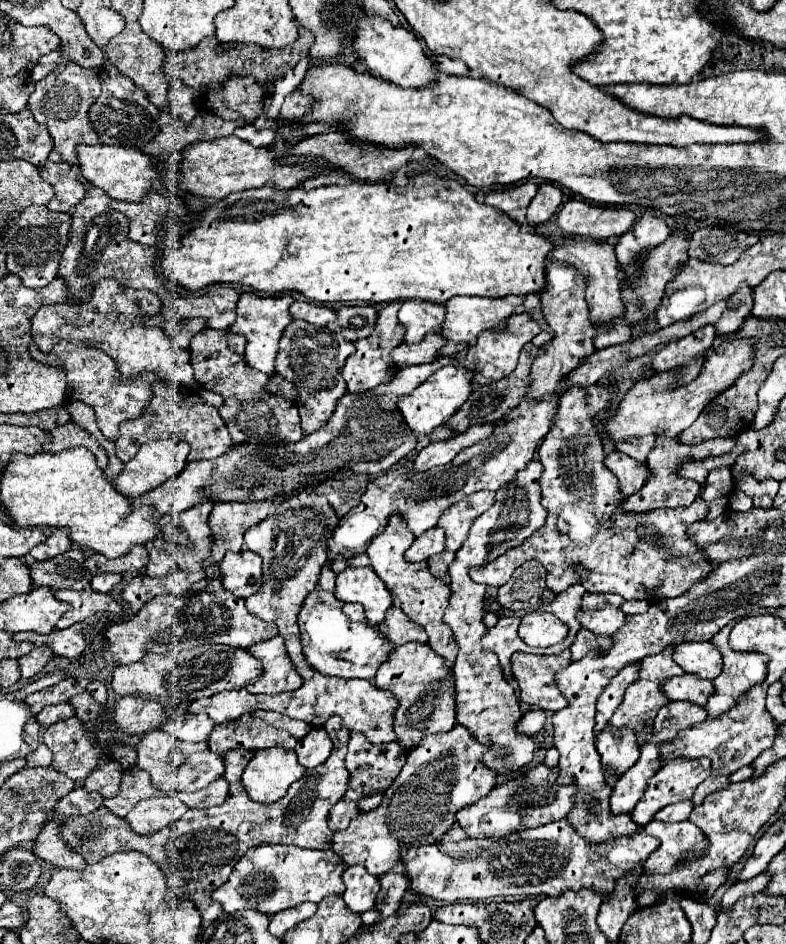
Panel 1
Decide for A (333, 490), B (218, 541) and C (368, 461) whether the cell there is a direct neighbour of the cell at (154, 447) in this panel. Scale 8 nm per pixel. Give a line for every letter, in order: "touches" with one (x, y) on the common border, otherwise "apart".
A: apart
B: apart
C: touches (162, 483)

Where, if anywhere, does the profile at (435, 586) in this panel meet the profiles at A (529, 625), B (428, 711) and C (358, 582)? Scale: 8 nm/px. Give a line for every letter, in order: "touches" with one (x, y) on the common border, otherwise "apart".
A: apart
B: touches (439, 655)
C: touches (383, 581)

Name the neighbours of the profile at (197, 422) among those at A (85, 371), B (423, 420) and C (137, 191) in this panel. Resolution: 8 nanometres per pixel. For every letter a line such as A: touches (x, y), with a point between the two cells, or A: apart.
A: touches (140, 413)
B: apart
C: apart

